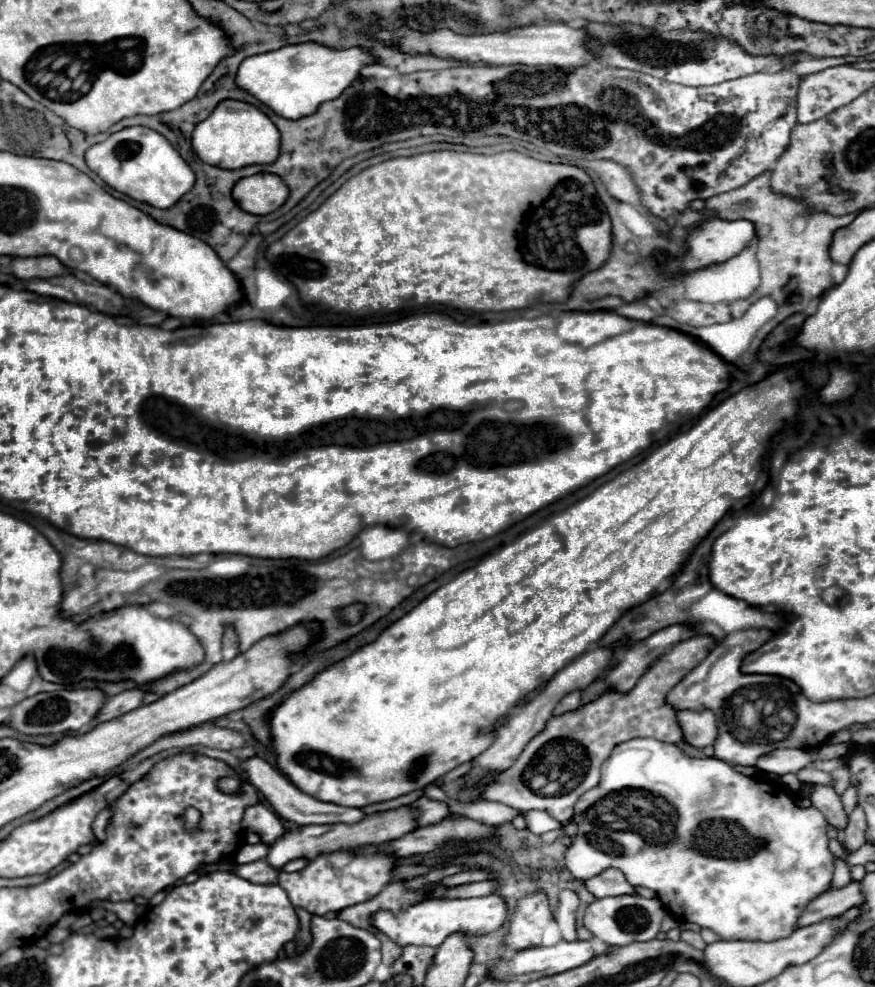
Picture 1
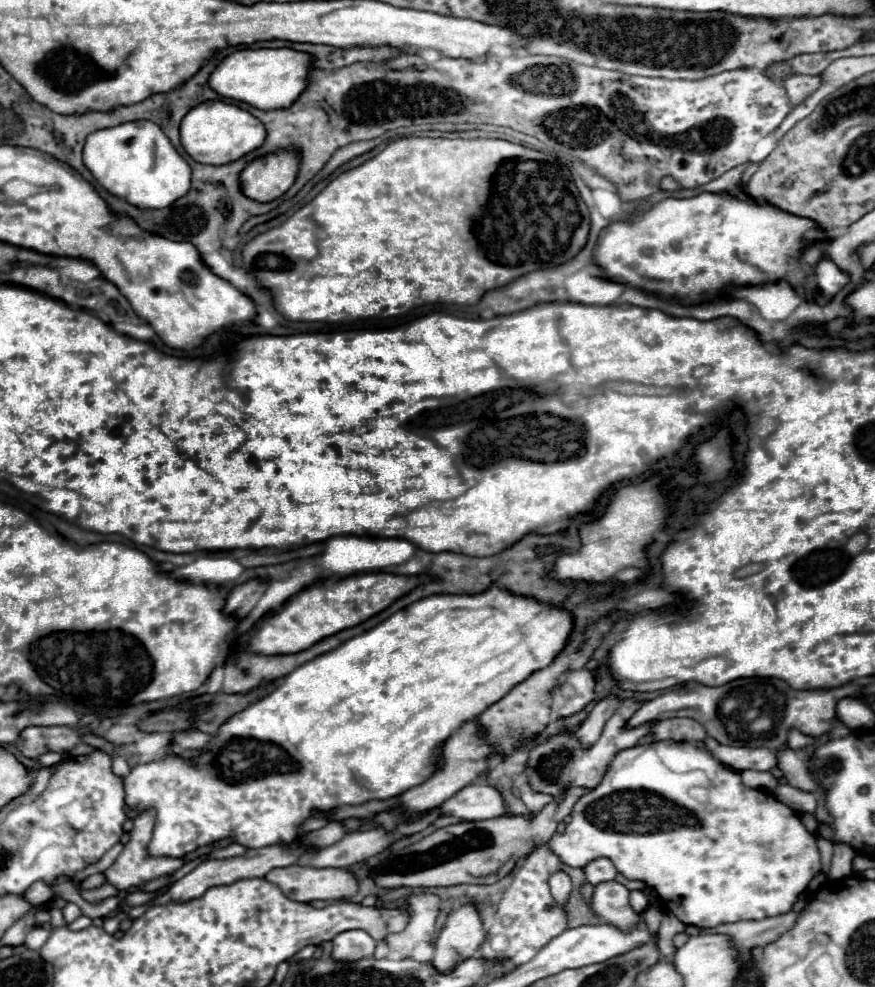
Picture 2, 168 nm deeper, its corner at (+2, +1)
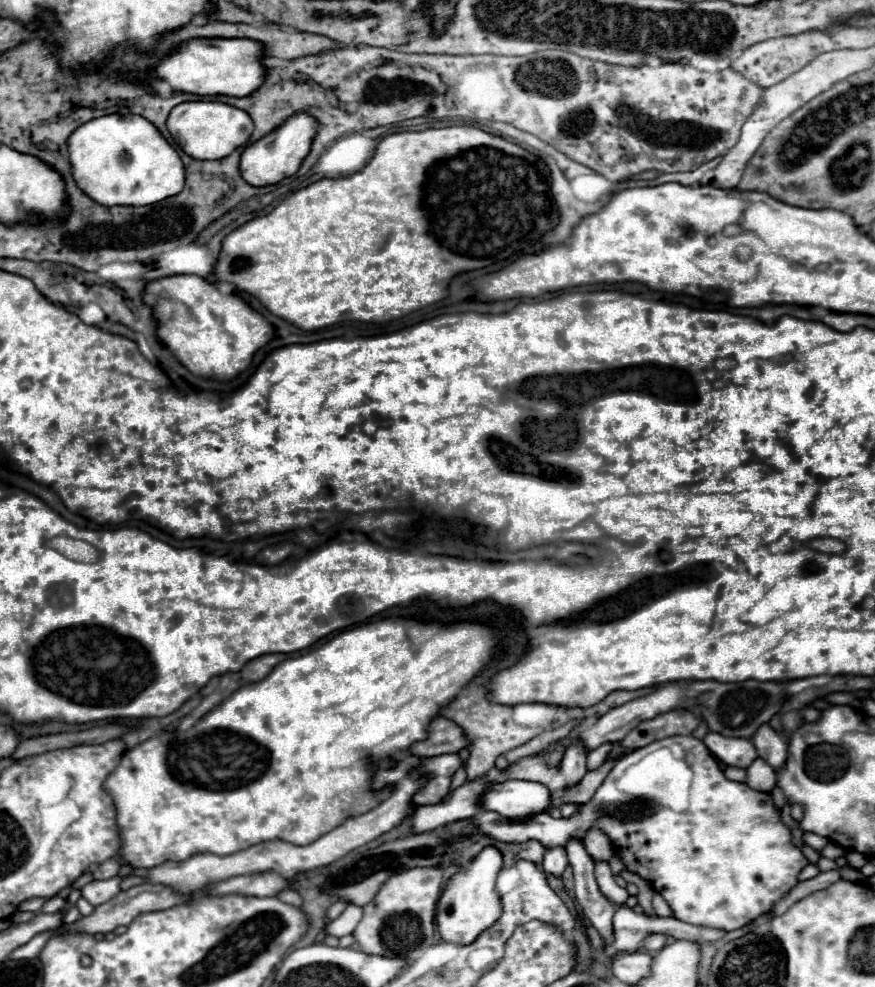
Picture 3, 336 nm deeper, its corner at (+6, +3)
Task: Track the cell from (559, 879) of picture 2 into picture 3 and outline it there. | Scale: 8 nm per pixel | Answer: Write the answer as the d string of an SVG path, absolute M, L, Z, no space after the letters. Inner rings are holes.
M554 846L554 848L550 848L550 850L544 852L544 862L542 862L544 872L554 874L554 876L562 876L562 872L564 872L566 866L568 866L566 848L562 848L562 846Z

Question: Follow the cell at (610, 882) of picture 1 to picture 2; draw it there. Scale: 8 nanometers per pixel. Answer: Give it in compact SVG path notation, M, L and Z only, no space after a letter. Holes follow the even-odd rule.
M598 858L598 860L592 860L586 868L584 868L584 874L586 874L586 882L590 882L592 886L598 886L602 882L610 882L610 880L616 880L616 868L614 864L608 860L608 858Z

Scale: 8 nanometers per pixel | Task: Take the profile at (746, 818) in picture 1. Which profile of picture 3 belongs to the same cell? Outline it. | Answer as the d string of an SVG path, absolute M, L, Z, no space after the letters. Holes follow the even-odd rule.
M670 736L670 738L664 738L664 740L658 740L658 742L652 742L650 746L644 746L644 748L638 748L630 754L626 754L624 758L620 758L616 762L616 766L610 770L608 778L602 782L602 786L596 790L594 798L580 806L580 810L570 816L570 818L552 818L548 812L540 812L540 814L534 814L526 820L508 820L504 816L500 816L498 812L494 810L480 810L474 818L472 818L472 824L478 828L480 834L486 834L488 838L494 838L494 840L500 840L500 842L526 842L526 840L538 840L544 844L544 848L552 848L552 846L566 846L566 842L570 838L584 838L586 830L596 826L596 828L602 828L614 848L616 848L616 856L626 864L626 868L630 872L636 872L638 876L642 876L644 880L652 880L650 884L654 884L654 890L658 890L664 900L670 904L672 912L674 912L674 918L682 920L682 922L688 922L688 924L694 924L694 926L714 926L718 930L738 930L746 924L750 924L752 920L756 920L758 916L766 914L774 902L778 902L784 894L790 892L790 888L796 886L798 882L798 874L800 870L808 864L808 860L804 858L804 854L800 852L800 848L796 848L792 842L790 842L790 830L782 824L780 820L780 814L778 810L774 808L772 800L770 800L770 794L766 792L758 792L758 790L752 790L748 784L744 782L732 782L724 776L720 764L716 762L716 758L710 754L710 750L706 750L706 744L694 736Z

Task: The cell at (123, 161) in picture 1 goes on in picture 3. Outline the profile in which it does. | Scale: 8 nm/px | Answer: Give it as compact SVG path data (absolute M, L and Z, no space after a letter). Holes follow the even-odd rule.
M108 114L70 134L68 160L76 186L102 206L146 206L176 196L184 188L184 164L178 152L146 118Z

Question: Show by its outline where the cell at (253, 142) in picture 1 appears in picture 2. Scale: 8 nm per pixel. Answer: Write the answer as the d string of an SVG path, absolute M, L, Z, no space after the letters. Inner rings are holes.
M210 100L210 102L204 102L192 108L184 116L182 126L180 126L180 138L182 138L184 150L196 162L222 166L222 164L230 164L242 158L244 154L260 148L266 140L266 128L248 110L242 110L234 104L226 104L220 100Z

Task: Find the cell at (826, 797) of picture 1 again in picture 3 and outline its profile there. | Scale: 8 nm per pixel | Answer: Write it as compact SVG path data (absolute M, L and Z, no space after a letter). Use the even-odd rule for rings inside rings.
M768 724L758 728L758 734L754 734L752 744L758 752L758 758L766 760L774 770L778 770L786 758L788 758L788 744L778 732L774 732Z

